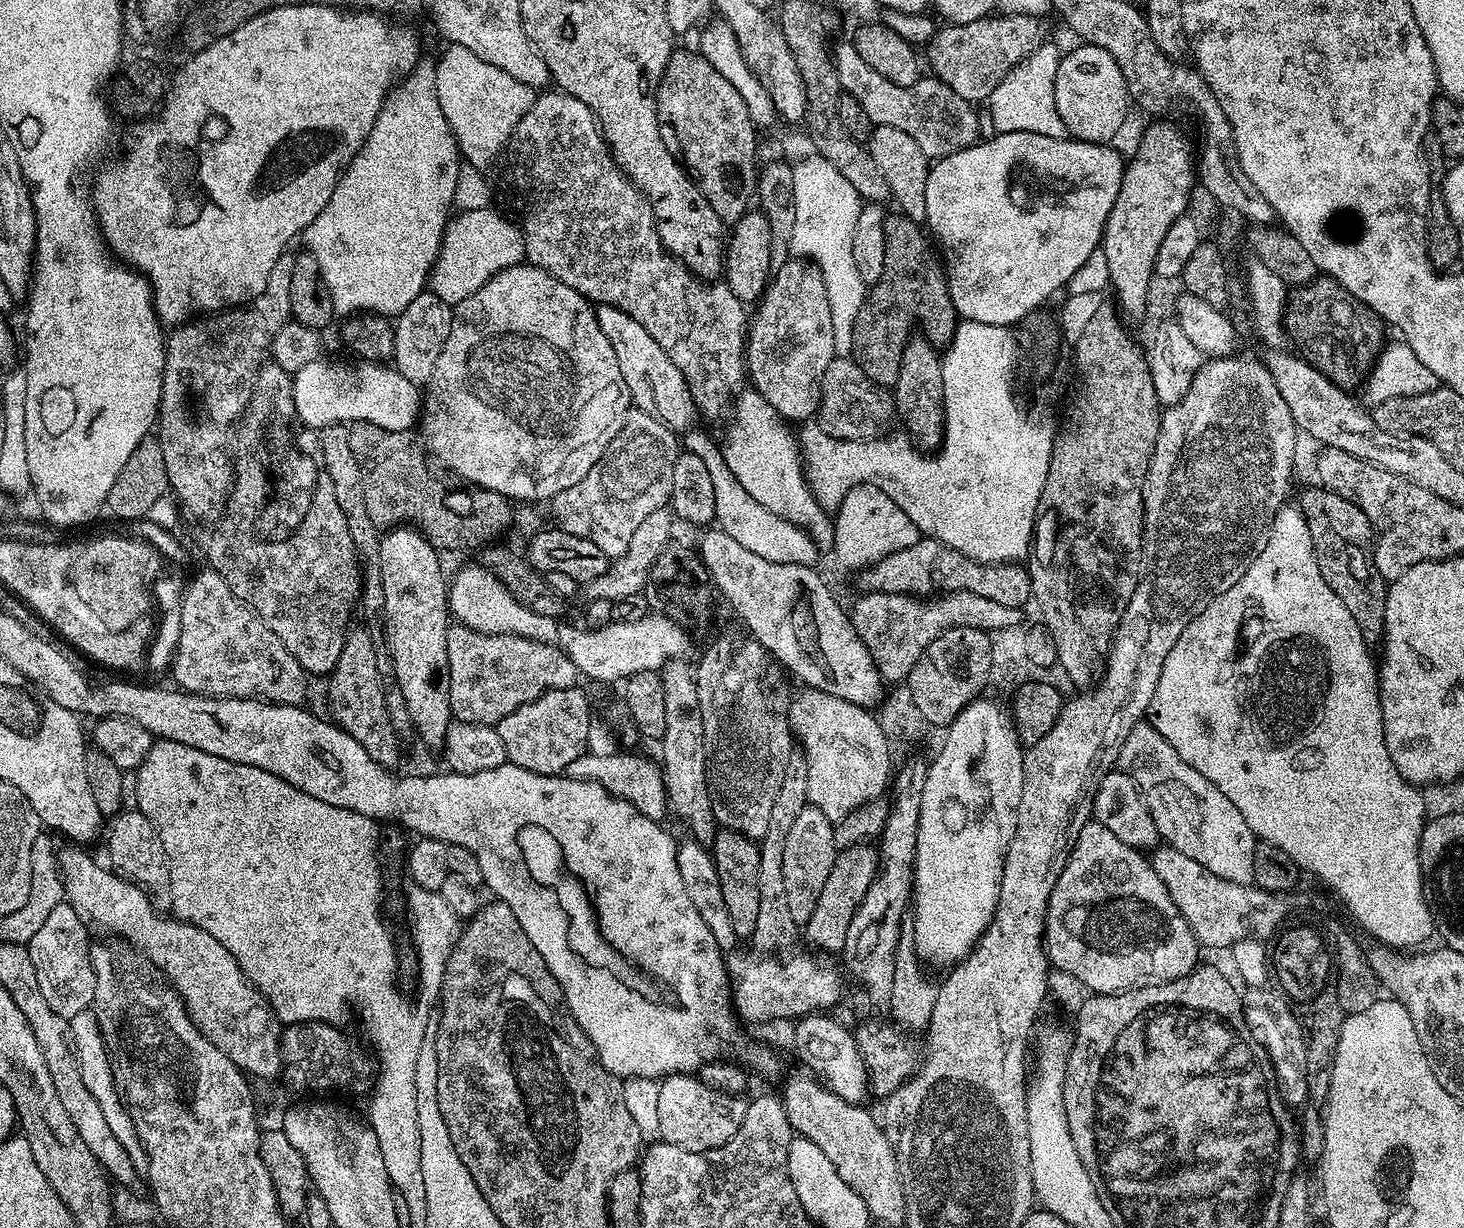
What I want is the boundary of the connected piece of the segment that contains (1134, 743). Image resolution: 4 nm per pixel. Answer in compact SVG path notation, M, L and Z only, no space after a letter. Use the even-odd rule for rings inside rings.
M1138 723L1130 734L1126 734L1118 768L1139 788L1152 812L1156 831L1167 847L1186 854L1186 858L1194 858L1194 862L1218 878L1251 881L1257 838L1250 826L1246 826L1246 818L1242 818L1238 806L1234 806L1234 802L1230 802L1214 782L1202 778L1194 766L1184 764L1182 758L1178 758L1178 750L1174 750L1174 746L1170 746L1152 724ZM1232 835L1240 839L1240 848L1232 848Z

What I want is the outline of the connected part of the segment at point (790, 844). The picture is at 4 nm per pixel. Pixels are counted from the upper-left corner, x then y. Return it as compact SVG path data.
M807 806L795 819L794 826L787 835L786 848L782 855L782 873L791 917L800 926L807 924L810 914L814 914L818 894L822 894L822 886L826 886L826 878L830 878L830 870L834 866L838 851L834 832L833 821L828 820L826 814L822 814L822 810Z

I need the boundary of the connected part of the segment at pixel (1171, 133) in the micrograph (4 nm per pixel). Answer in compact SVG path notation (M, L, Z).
M1152 122L1145 130L1132 160L1130 156L1127 161L1118 198L1104 227L1102 256L1104 252L1108 280L1116 291L1115 303L1125 317L1143 317L1147 286L1154 275L1158 246L1171 224L1189 211L1192 184L1194 188L1198 180L1193 141L1191 144L1174 125L1164 123L1168 122Z

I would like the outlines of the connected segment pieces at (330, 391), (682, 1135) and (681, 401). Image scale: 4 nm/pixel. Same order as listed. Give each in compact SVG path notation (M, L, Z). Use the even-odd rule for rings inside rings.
M321 358L293 373L292 397L297 419L314 430L332 424L370 422L384 430L407 432L415 427L422 412L422 392L395 367L377 361L358 364L332 364ZM305 423L305 424L304 424Z
M695 1075L665 1076L660 1080L658 1090L658 1122L662 1125L659 1139L691 1152L726 1146L726 1142L738 1134L738 1126L742 1126L747 1109L748 1100L743 1095L731 1096L710 1090L710 1086L703 1084Z
M599 305L596 308L596 321L598 326L602 326L602 334L606 334L612 343L614 358L618 358L618 367L622 370L622 378L626 378L633 405L673 430L691 429L692 419L698 416L696 405L692 402L686 378L682 378L678 366L670 362L666 350L662 350L662 346L658 346L658 342L646 334L643 326L630 318L630 314L614 306Z

